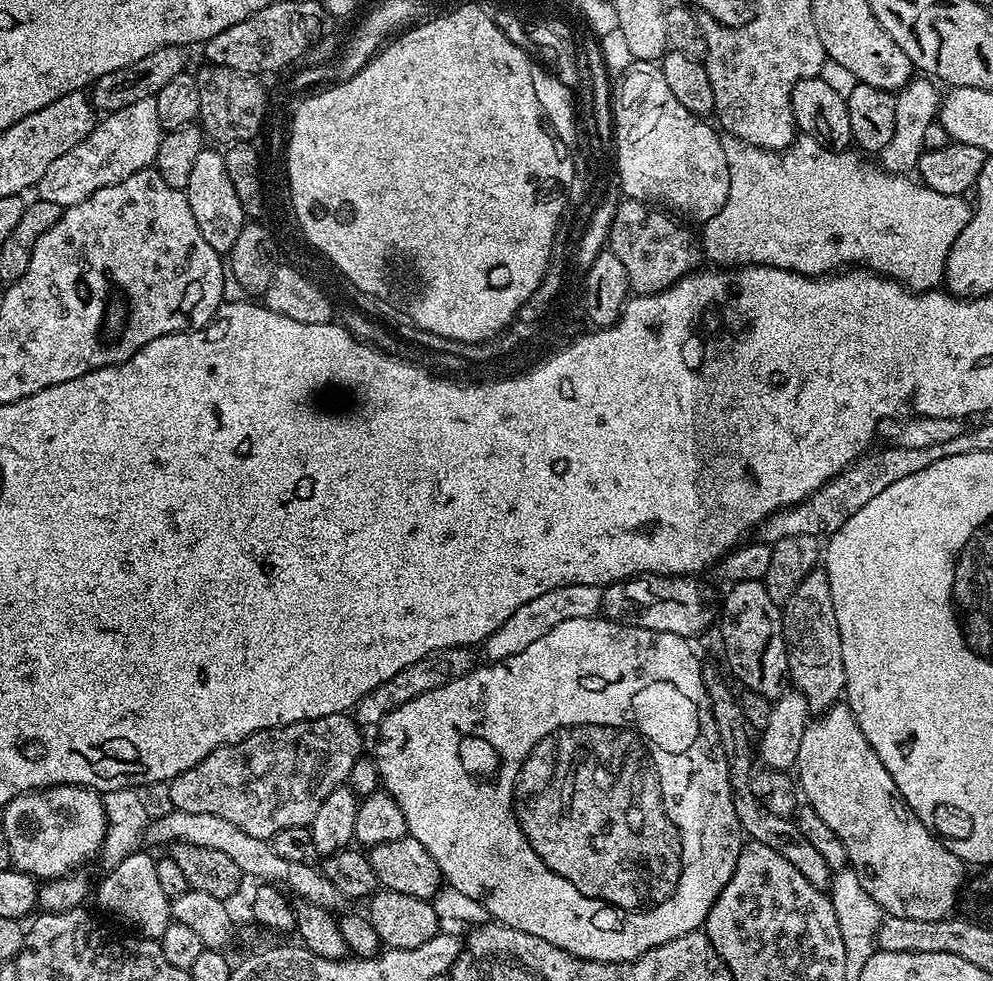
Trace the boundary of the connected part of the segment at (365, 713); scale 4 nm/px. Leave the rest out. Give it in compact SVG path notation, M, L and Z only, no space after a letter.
M469 645L448 647L423 656L417 662L412 662L403 670L394 674L392 680L387 680L374 690L367 692L359 700L354 709L354 718L361 727L377 727L393 707L404 705L412 701L418 694L428 693L430 690L444 686L447 681L457 680L465 672L471 671L477 665L478 660L474 658L475 649Z

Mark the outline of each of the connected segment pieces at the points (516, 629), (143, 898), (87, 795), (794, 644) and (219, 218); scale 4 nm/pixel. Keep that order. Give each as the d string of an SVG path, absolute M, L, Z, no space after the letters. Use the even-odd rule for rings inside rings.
M567 584L558 586L554 590L546 590L546 594L538 594L536 598L530 598L494 634L490 634L488 639L483 641L482 649L488 655L489 661L505 660L514 654L521 652L530 646L530 642L535 642L537 638L542 638L546 630L554 630L554 626L559 626L561 622L570 622L570 618L590 618L601 611L604 602L604 593L601 585L598 584Z
M137 850L118 867L107 871L98 886L96 900L108 914L124 922L134 922L137 933L145 939L159 940L171 922L171 901L158 881L154 856Z
M56 784L53 788L41 788L34 792L17 794L12 801L3 805L4 820L2 826L6 830L6 842L10 842L10 858L12 868L17 872L25 872L33 878L52 878L57 874L68 874L72 868L92 847L100 846L110 823L104 812L101 793L81 788L78 784Z
M813 570L802 578L798 590L782 606L782 631L788 651L788 675L791 687L806 698L809 709L819 714L832 707L845 691L842 638L834 614L828 574Z
M211 146L201 148L198 158L194 161L186 195L190 202L190 214L194 214L198 230L202 230L202 238L206 238L206 242L210 242L210 246L214 246L218 253L231 252L234 242L238 242L238 234L242 234L246 217L242 210L242 202L238 202L234 182L230 182L230 174L226 174L223 151L215 152Z

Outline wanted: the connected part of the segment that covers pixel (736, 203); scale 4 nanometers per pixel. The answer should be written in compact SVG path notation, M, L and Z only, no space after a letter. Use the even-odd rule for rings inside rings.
M800 134L793 140L789 148L779 152L766 148L756 148L752 144L743 143L735 138L724 140L724 153L726 154L726 166L730 170L730 194L726 194L726 206L714 214L703 225L702 252L705 257L717 260L717 265L747 266L749 264L771 264L774 268L789 268L791 272L801 272L804 276L822 276L835 273L845 266L860 266L871 270L873 273L900 281L901 284L912 290L932 290L944 279L944 263L958 238L958 234L967 226L972 217L973 205L967 204L964 196L951 196L950 194L938 194L925 188L923 183L909 178L904 174L886 172L875 163L867 164L855 151L833 150L824 147L814 138Z

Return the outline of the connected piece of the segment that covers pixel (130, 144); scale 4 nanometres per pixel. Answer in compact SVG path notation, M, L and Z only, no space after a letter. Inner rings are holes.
M155 99L134 102L134 106L107 113L91 134L74 146L74 150L66 150L62 158L50 162L46 174L38 178L35 195L46 202L58 202L62 210L74 206L90 198L90 194L100 188L120 184L130 178L130 174L152 168L156 163L161 135Z

